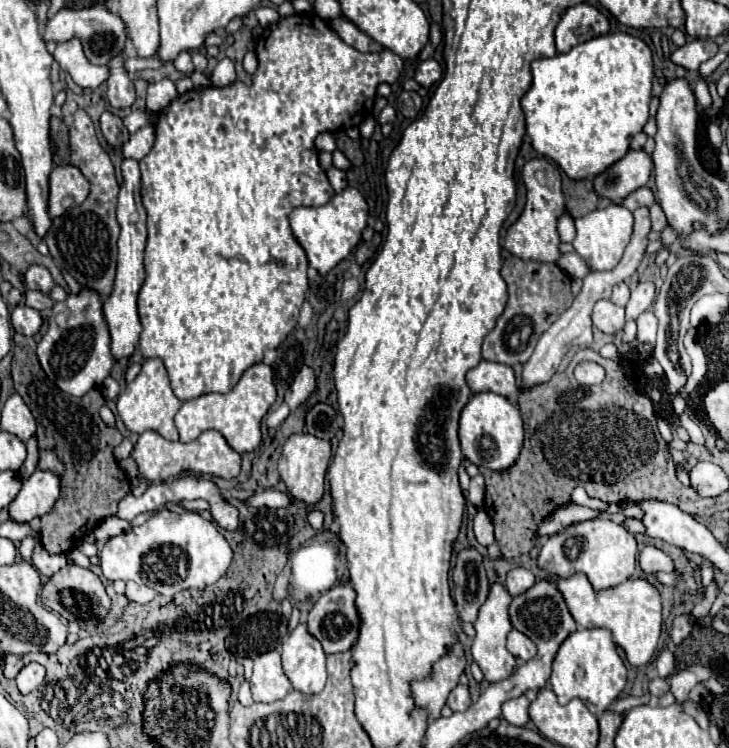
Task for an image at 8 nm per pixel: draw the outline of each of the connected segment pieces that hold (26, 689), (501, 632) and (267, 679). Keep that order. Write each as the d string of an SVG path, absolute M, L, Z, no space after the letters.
M29 663L19 671L15 681L17 681L19 691L23 695L27 695L27 693L35 691L43 683L43 679L45 679L45 667L39 665L39 663Z
M495 581L491 583L489 587L489 595L485 599L485 603L481 605L479 609L479 617L475 621L475 639L473 639L473 647L471 647L471 653L473 653L473 659L475 663L481 667L483 675L485 675L485 681L501 681L501 679L507 679L513 669L515 669L515 657L507 651L505 647L505 639L507 639L507 633L513 629L513 625L509 623L509 603L511 603L511 595L505 591L505 587Z
M269 651L255 659L249 683L253 699L259 703L275 703L291 691L291 683L281 669L281 655L277 651Z

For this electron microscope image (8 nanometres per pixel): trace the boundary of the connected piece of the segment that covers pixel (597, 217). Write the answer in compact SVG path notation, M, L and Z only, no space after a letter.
M611 205L605 209L595 209L595 211L587 213L585 217L575 219L575 229L577 229L577 235L573 239L575 251L595 271L607 271L607 269L613 269L623 257L623 251L625 251L625 247L631 239L631 233L633 233L633 215L625 207Z

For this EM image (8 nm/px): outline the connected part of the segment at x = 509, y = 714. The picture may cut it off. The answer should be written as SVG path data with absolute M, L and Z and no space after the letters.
M527 691L523 695L519 695L517 699L509 699L503 703L503 717L511 723L511 725L517 725L517 727L523 727L527 721L529 721L529 715L527 715L527 707L529 703L535 699L535 693L533 691Z

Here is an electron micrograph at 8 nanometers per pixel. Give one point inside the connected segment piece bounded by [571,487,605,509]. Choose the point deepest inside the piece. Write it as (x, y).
(577, 496)

